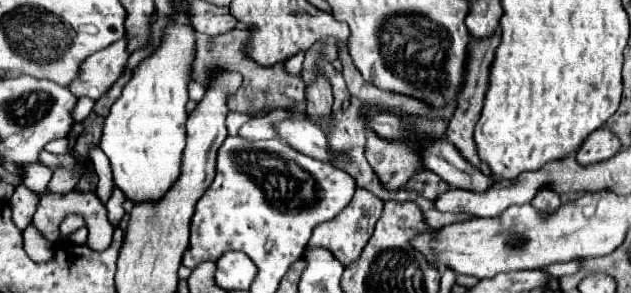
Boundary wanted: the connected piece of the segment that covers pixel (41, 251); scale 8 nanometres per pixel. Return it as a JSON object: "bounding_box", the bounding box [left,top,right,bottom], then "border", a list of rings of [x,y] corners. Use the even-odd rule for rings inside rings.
{"bounding_box":[24,225,54,261],"border":[[[32,225],[24,231],[24,247],[36,261],[50,261],[50,255],[54,255],[54,245],[46,243],[46,239],[42,239],[42,235]]]}

